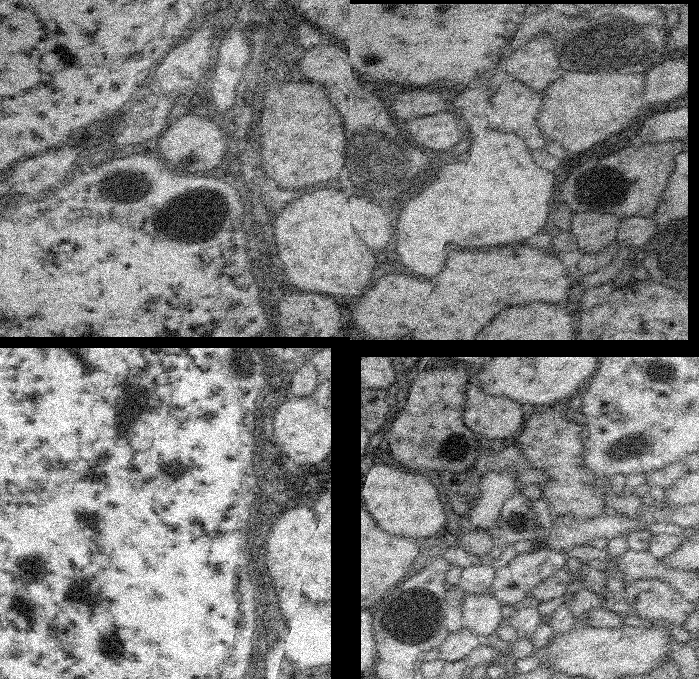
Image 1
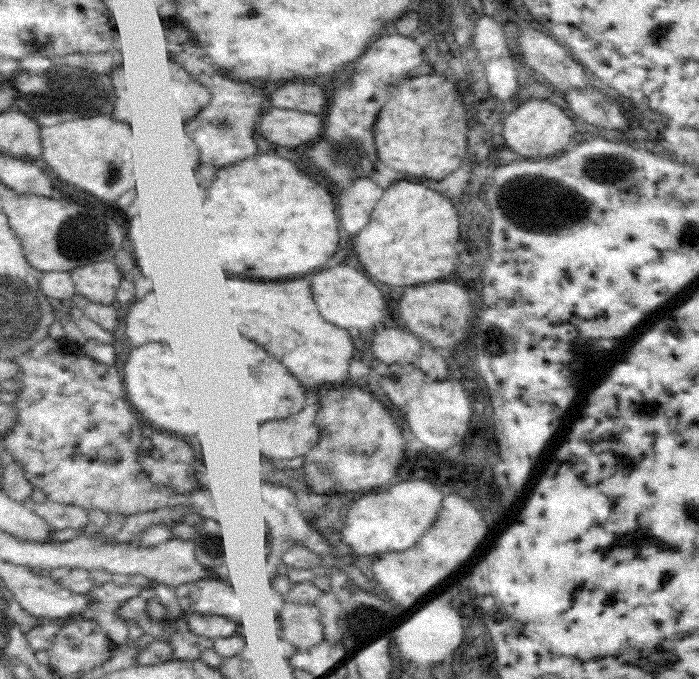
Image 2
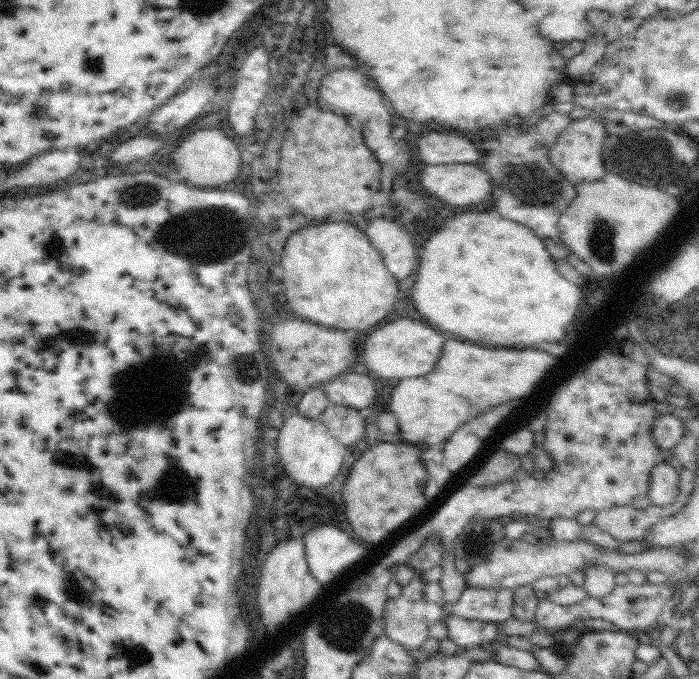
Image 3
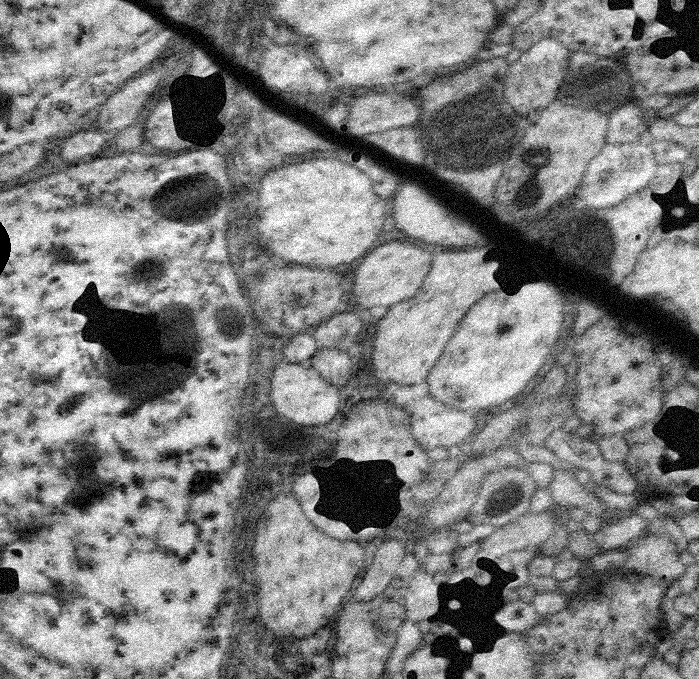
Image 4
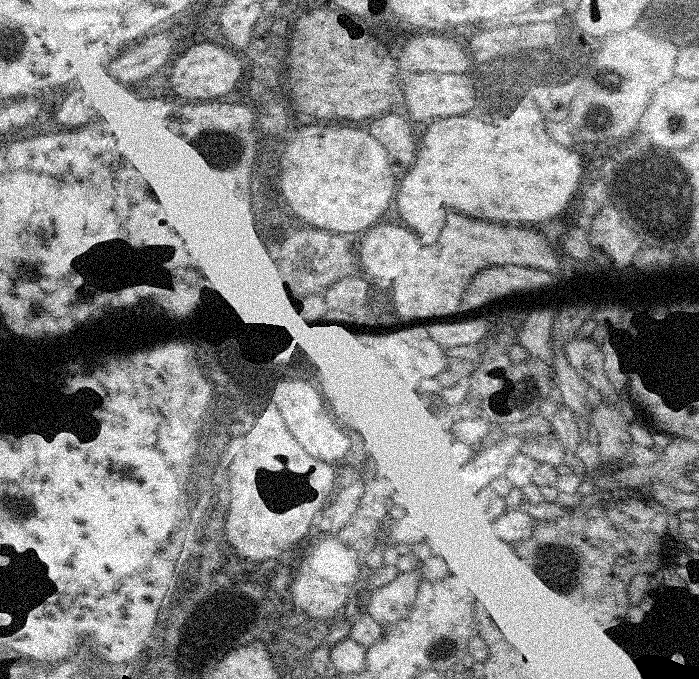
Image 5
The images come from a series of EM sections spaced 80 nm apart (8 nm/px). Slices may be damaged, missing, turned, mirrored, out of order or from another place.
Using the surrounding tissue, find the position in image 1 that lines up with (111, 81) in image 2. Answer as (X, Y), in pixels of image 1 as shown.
(562, 34)

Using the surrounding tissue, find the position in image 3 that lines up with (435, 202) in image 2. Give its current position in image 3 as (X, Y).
(310, 242)

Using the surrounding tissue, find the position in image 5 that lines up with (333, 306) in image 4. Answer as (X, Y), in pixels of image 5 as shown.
(346, 272)

